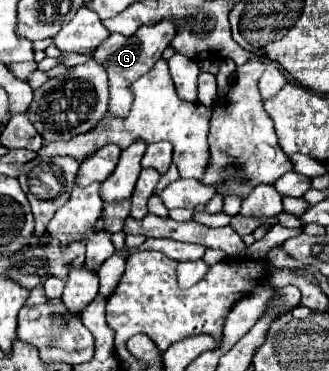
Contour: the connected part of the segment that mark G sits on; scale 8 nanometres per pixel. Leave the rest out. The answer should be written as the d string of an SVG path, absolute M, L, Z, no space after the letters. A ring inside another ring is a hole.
M162 20L154 26L140 26L134 36L122 36L122 34L112 34L96 52L94 60L104 66L108 72L108 82L110 82L110 102L108 102L108 114L114 114L122 118L122 114L128 114L134 96L130 94L130 82L138 80L142 74L146 74L156 60L160 60L164 48L168 48L170 38L176 34L176 24L172 20Z

